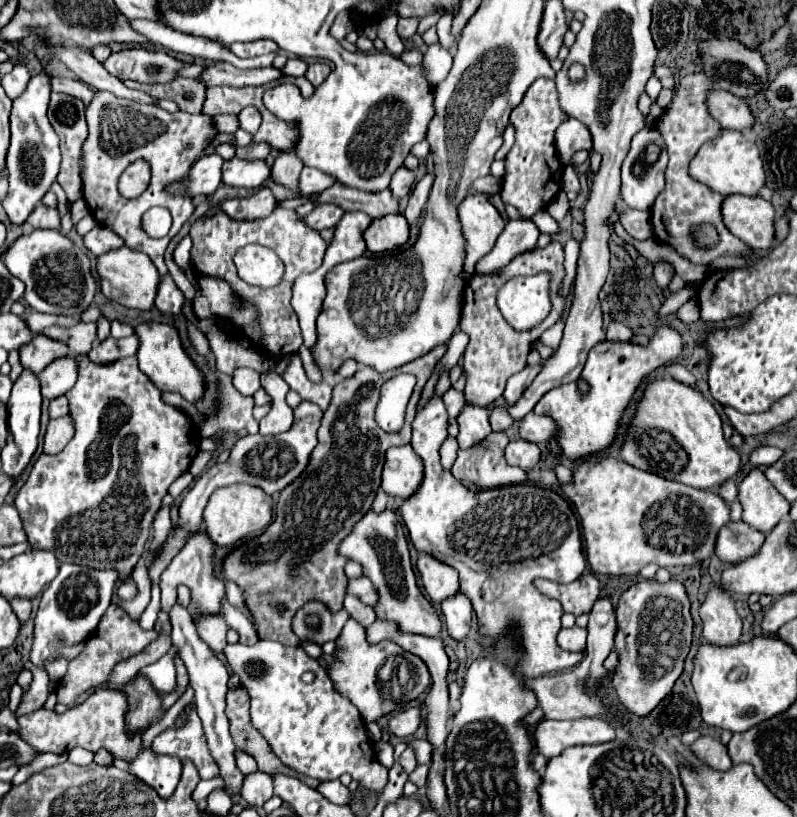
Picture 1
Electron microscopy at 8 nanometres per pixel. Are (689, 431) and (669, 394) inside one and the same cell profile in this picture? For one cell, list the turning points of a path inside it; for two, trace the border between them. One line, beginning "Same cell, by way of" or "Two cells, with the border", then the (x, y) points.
Same cell, by way of (687, 430), (680, 418)

